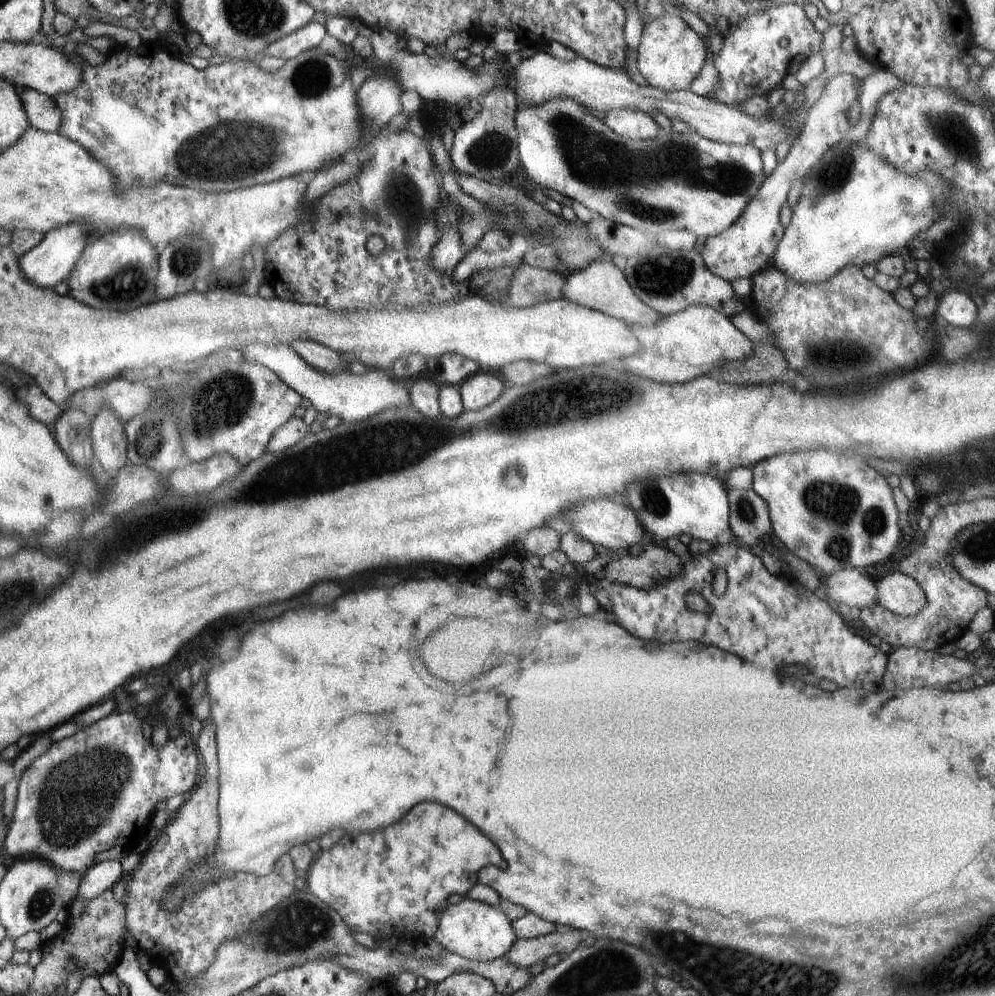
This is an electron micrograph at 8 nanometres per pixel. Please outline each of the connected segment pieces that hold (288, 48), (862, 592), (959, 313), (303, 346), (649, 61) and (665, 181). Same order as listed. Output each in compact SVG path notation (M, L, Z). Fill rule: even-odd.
M310 21L306 26L269 44L264 54L284 58L286 61L296 58L300 53L316 49L326 33L325 25Z
M853 568L836 571L822 579L822 587L831 603L844 602L860 610L879 602L875 584L865 571Z
M952 290L939 295L936 318L955 327L969 328L977 321L978 308L964 292Z
M299 339L291 343L290 346L311 367L330 374L351 372L351 359L347 361L342 353L311 340L305 340L300 344L300 340L304 341L304 339Z
M664 13L652 18L643 28L637 48L637 68L650 86L661 91L676 92L690 88L692 81L701 73L706 60L706 46L678 13Z
M555 98L539 105L527 103L517 105L515 123L519 132L518 154L524 170L533 178L536 184L546 188L552 188L560 192L566 198L580 202L593 213L599 215L614 224L626 225L634 230L644 233L646 236L656 236L661 228L666 230L681 230L693 232L696 236L712 236L724 232L730 225L736 222L745 208L745 204L753 199L766 178L762 166L761 152L752 145L727 145L702 138L694 129L690 128L685 133L677 133L668 129L660 129L659 135L652 140L630 140L616 134L604 121L601 115L586 110L578 101L569 98Z

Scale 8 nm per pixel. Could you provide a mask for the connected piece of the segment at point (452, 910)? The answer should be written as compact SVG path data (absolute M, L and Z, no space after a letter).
M464 898L456 904L448 903L439 918L432 937L442 949L471 961L488 962L504 957L517 939L511 921L482 901Z

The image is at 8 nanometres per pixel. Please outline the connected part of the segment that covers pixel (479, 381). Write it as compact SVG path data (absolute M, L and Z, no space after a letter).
M473 374L457 385L464 411L475 411L492 404L503 393L506 383L492 374Z

